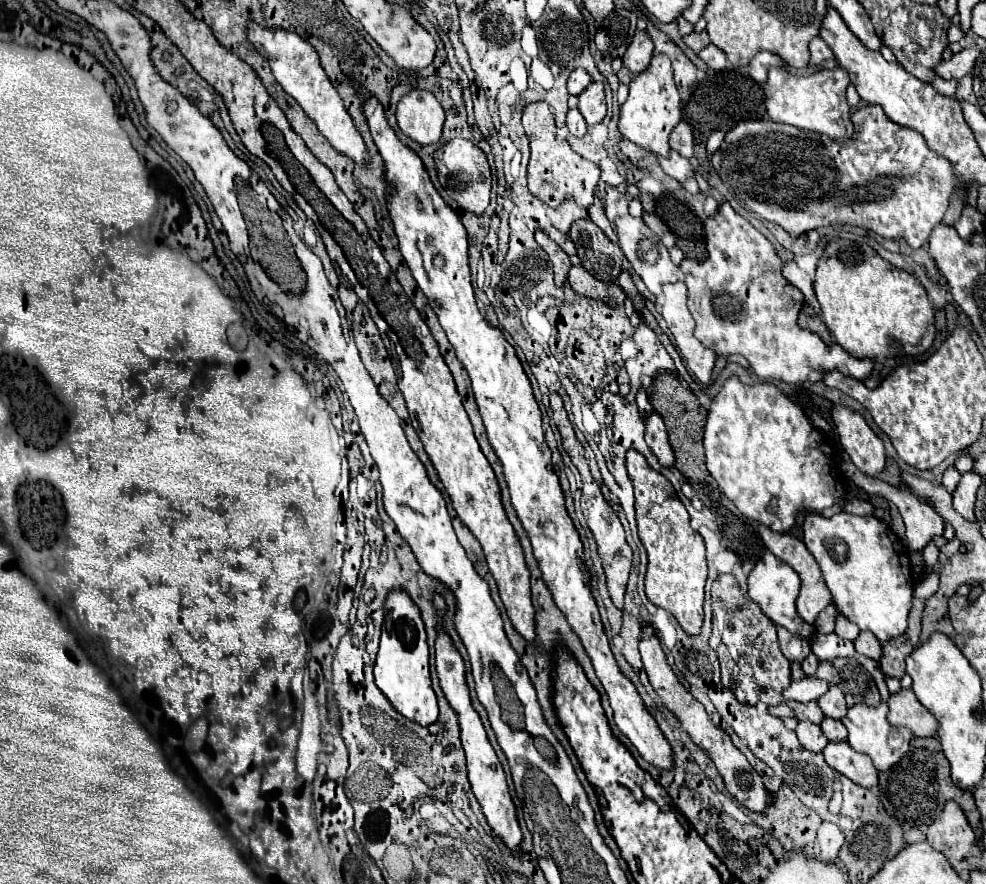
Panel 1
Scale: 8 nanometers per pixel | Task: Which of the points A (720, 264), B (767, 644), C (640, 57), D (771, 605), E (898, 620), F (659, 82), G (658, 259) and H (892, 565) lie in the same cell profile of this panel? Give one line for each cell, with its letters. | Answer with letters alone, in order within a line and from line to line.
A
B
C
D
E H
F
G

